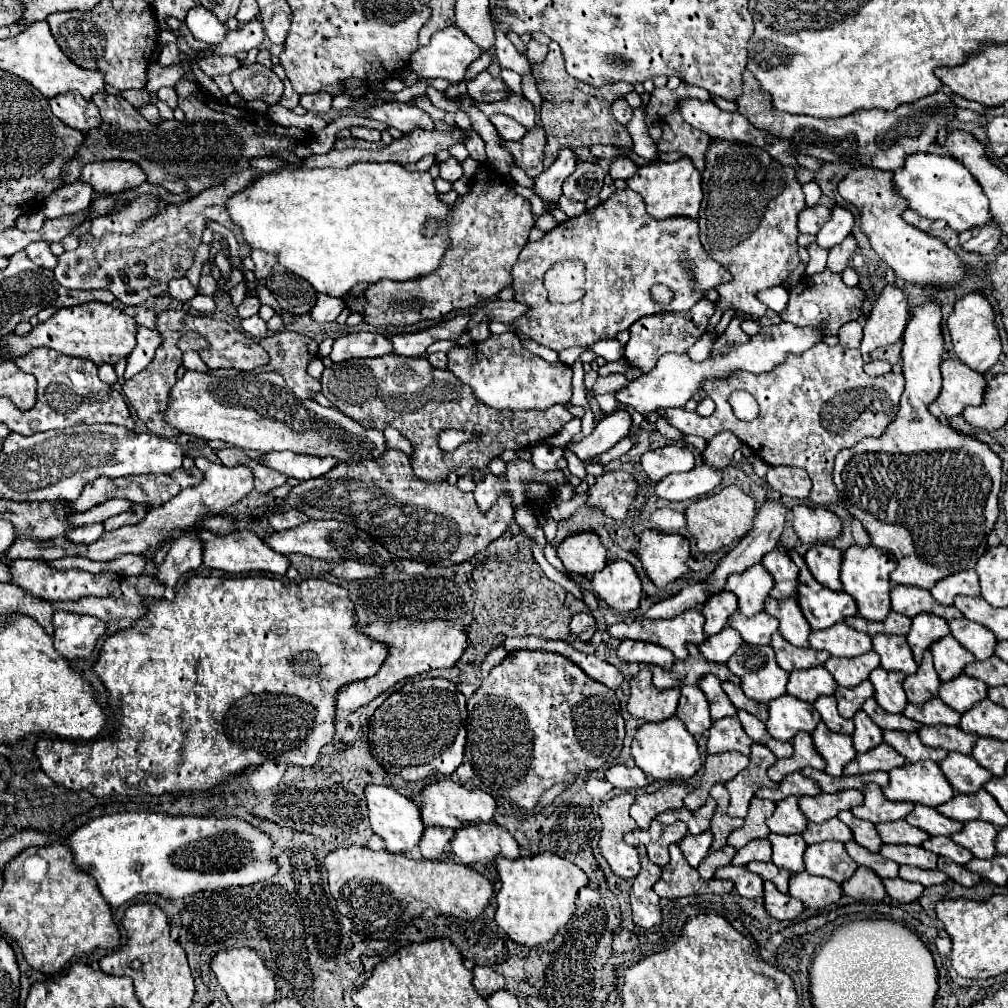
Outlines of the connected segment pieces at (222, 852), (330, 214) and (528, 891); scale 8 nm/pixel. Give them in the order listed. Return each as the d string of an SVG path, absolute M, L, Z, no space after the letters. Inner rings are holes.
M155 812L109 814L79 826L71 836L67 836L67 846L73 852L75 864L95 878L101 896L107 900L111 908L119 908L121 904L129 902L139 894L159 894L163 898L177 900L201 890L249 886L277 872L277 864L271 858L273 848L271 840L251 824L237 818L217 820L217 818L193 818L193 816L167 816Z
M357 162L355 166L335 170L335 168L315 168L315 170L295 170L265 174L261 180L251 184L251 188L235 194L227 210L231 218L245 230L243 240L267 252L279 254L279 264L287 270L305 278L317 292L333 294L337 298L347 296L359 282L377 284L381 280L405 282L411 278L421 278L439 268L447 246L451 244L447 230L447 216L453 204L439 198L433 178L429 172L409 172L405 166L393 162ZM429 220L437 222L433 236L425 234Z
M549 852L519 856L517 860L497 856L495 866L501 880L501 890L495 896L495 922L511 940L525 946L537 946L551 940L575 912L577 892L587 884L587 874L579 866Z

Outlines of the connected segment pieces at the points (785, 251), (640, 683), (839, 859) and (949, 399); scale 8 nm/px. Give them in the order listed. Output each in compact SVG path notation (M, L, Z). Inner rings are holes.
M713 140L705 156L703 190L705 194L697 220L701 228L701 244L705 246L707 254L711 254L709 258L725 266L733 276L731 282L717 286L719 298L715 306L721 312L735 308L735 318L741 320L759 320L761 316L765 316L767 306L757 298L757 292L761 288L783 284L791 272L791 260L793 268L801 262L797 254L797 214L805 208L805 194L795 178L795 170L771 160L765 150L755 150L747 144L731 140Z
M641 670L637 676L633 676L629 686L631 686L631 694L627 700L627 710L631 716L643 722L653 722L653 720L659 722L675 714L679 702L679 688L657 690L651 684L649 670Z
M819 842L805 850L805 870L815 876L831 878L841 884L857 870L857 864L845 852L843 842Z
M959 360L941 362L943 388L935 402L929 404L929 412L937 418L951 418L961 414L967 406L977 406L983 402L985 378L971 370Z

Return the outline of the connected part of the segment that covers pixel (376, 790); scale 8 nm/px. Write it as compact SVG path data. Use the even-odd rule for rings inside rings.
M367 784L365 788L365 798L367 798L367 808L369 808L369 822L375 834L379 834L389 852L395 854L407 854L411 852L413 846L419 844L421 836L423 836L423 822L419 818L419 808L413 800L401 796L395 788L389 786L381 786L381 784Z

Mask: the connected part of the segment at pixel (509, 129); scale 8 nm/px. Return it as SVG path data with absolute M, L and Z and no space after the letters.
M493 114L489 120L493 122L493 126L497 128L497 132L503 140L521 140L527 134L527 130L517 120L513 120L509 116Z

